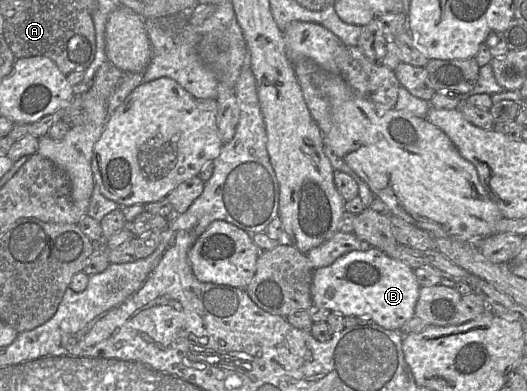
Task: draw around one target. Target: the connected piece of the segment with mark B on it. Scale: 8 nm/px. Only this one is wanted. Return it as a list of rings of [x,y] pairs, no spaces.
[[[377,248],[351,251],[329,266],[314,269],[311,294],[313,305],[343,316],[369,319],[377,325],[399,332],[412,318],[420,284],[414,269]]]

